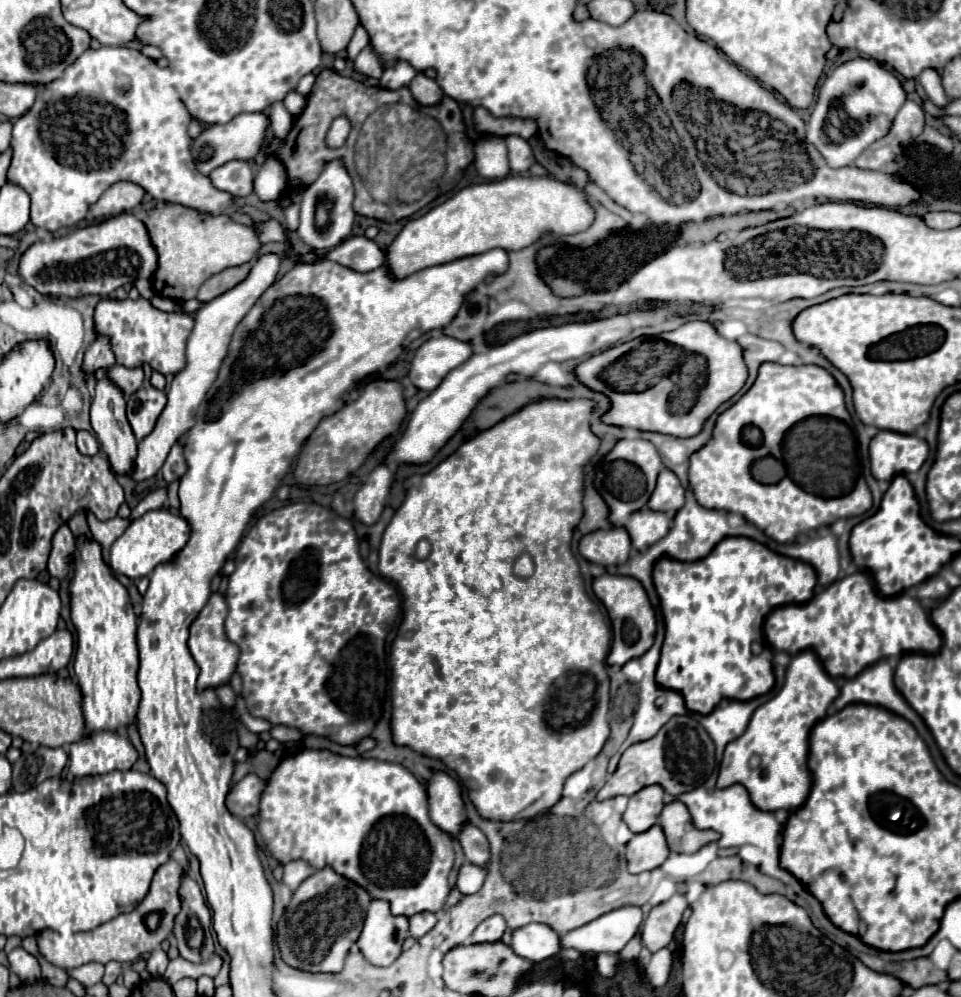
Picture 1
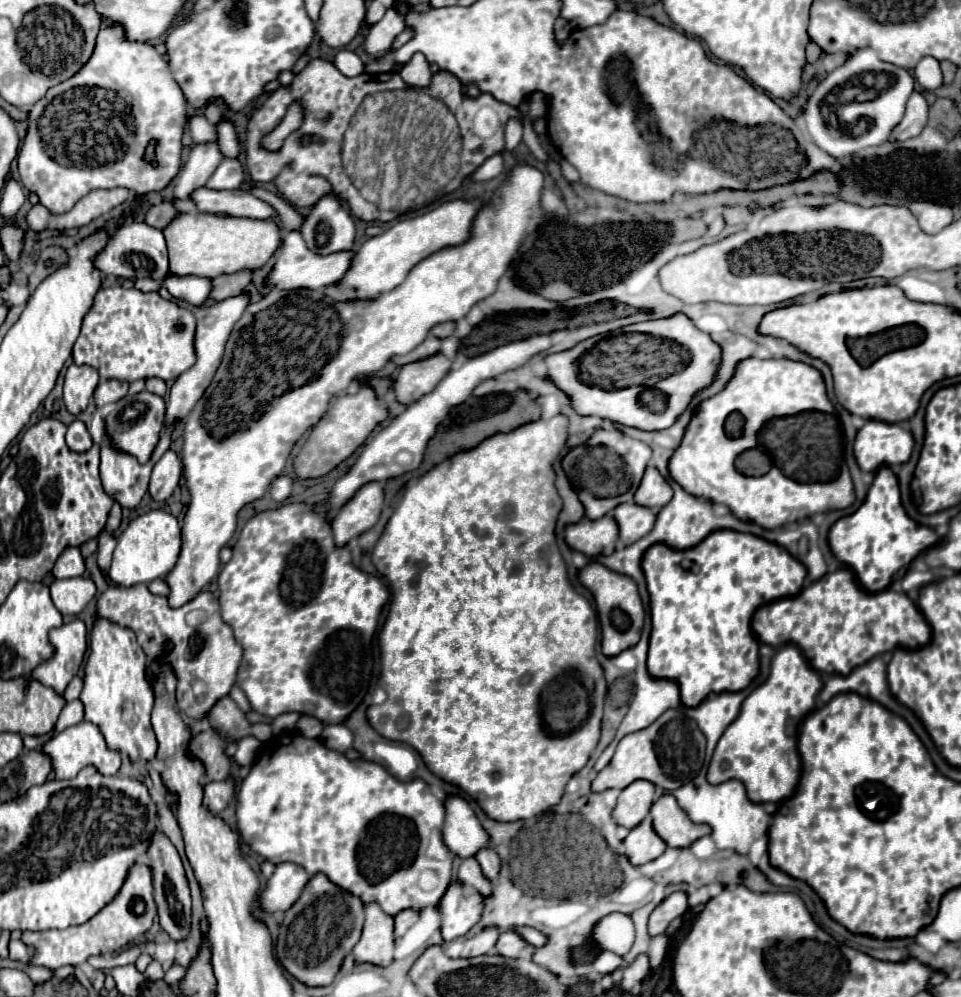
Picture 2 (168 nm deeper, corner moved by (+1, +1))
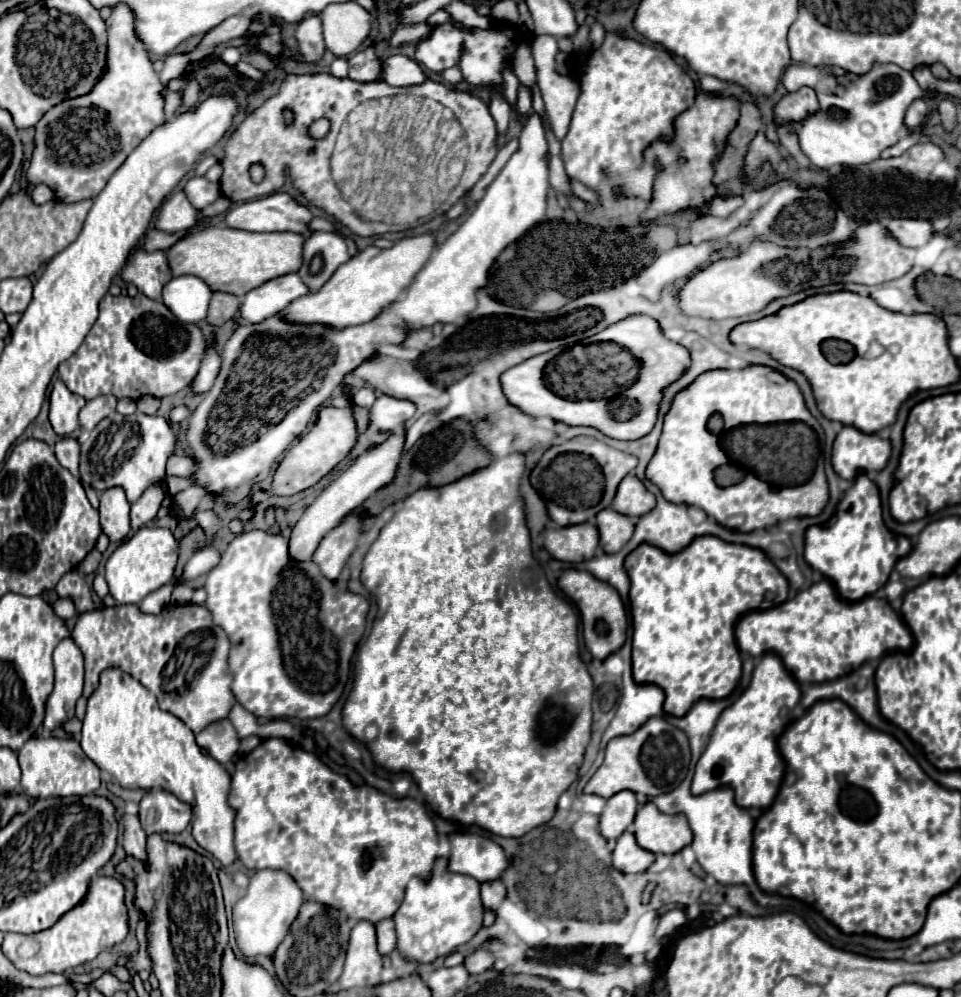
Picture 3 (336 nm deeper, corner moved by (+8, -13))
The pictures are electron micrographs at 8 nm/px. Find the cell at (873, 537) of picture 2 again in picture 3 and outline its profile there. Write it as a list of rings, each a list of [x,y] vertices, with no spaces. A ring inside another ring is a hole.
[[[858,475],[852,489],[846,491],[838,505],[836,521],[830,527],[810,527],[806,531],[804,559],[808,565],[826,575],[840,591],[842,599],[860,601],[874,595],[888,583],[898,559],[912,551],[912,543],[904,535],[892,533],[882,521],[880,491],[866,475]]]

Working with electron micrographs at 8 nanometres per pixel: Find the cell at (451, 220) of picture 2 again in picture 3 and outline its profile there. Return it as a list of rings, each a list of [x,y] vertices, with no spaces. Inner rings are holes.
[[[426,231],[420,235],[404,237],[388,249],[366,247],[364,251],[356,253],[348,263],[340,265],[320,291],[296,299],[296,303],[290,303],[286,311],[282,311],[282,315],[290,323],[324,323],[336,329],[368,323],[382,309],[386,309],[390,303],[404,295],[416,273],[428,261],[436,243],[436,235],[432,231]]]

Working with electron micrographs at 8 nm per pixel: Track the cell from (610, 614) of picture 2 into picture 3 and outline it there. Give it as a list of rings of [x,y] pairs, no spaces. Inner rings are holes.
[[[568,569],[560,579],[558,587],[576,603],[580,615],[582,615],[582,625],[584,625],[584,641],[588,651],[594,655],[594,659],[604,661],[608,655],[618,651],[624,641],[626,641],[626,629],[628,629],[628,619],[626,619],[626,609],[622,605],[622,599],[618,591],[590,575],[588,571],[578,571],[578,569]]]

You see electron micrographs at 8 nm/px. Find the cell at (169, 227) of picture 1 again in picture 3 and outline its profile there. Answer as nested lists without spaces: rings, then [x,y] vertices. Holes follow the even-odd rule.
[[[208,227],[178,239],[168,251],[168,265],[174,277],[200,277],[212,291],[226,291],[232,295],[246,295],[268,279],[294,273],[300,269],[304,237],[298,233],[250,233],[230,227]]]

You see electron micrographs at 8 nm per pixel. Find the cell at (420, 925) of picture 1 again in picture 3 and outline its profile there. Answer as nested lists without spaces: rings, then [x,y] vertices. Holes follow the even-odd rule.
[[[384,919],[376,925],[378,933],[378,951],[380,955],[388,955],[396,949],[396,927],[392,919]]]

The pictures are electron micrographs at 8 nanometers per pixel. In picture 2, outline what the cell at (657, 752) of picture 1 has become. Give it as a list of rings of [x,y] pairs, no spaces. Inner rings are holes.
[[[667,709],[647,729],[629,733],[619,741],[611,763],[603,771],[599,771],[599,775],[591,783],[591,789],[593,791],[605,791],[611,787],[625,789],[629,783],[645,779],[665,791],[673,791],[679,785],[689,783],[699,773],[699,769],[703,767],[703,757],[705,737],[699,731],[697,723],[679,709]]]

